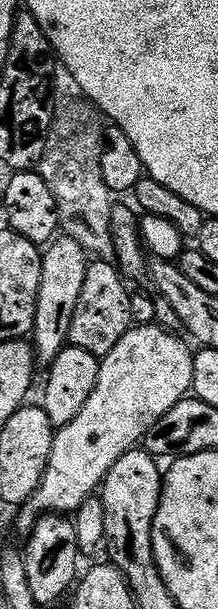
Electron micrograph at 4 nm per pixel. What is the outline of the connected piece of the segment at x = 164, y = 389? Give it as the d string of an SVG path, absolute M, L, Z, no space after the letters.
M153 323L134 326L131 327L129 332L124 334L124 338L120 338L120 342L116 342L116 347L107 356L101 357L100 374L96 378L96 390L92 390L92 398L88 398L88 402L84 402L84 410L80 410L80 414L76 414L76 418L72 418L72 422L68 422L64 427L55 431L52 454L48 458L48 466L44 472L44 478L40 482L36 494L32 494L32 498L21 505L19 512L22 513L18 516L18 528L22 531L22 534L28 534L32 531L35 524L43 516L51 514L73 514L77 512L78 507L85 500L91 499L101 489L108 470L112 470L112 466L116 466L116 462L120 462L120 458L124 458L124 454L128 454L134 448L139 447L145 441L148 430L152 430L152 426L156 426L156 422L160 422L160 418L164 418L164 414L168 414L168 410L172 410L172 406L176 406L182 400L187 399L188 393L194 387L194 352L180 337L181 335L168 332L165 328L155 326Z

